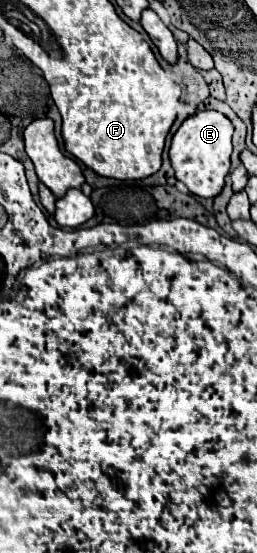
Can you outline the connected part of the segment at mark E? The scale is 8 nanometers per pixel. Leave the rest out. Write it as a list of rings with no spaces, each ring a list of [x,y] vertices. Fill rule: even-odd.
[[[205,110],[205,112],[195,112],[183,124],[177,128],[171,140],[171,166],[175,170],[175,178],[183,182],[191,194],[201,196],[201,198],[215,198],[225,184],[225,176],[231,168],[229,156],[231,156],[231,134],[233,134],[233,124],[229,118],[215,110]]]

